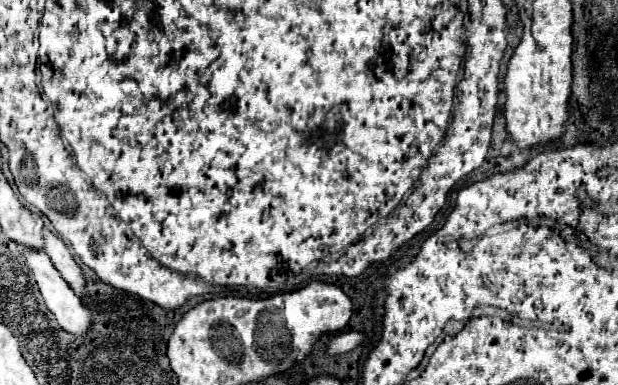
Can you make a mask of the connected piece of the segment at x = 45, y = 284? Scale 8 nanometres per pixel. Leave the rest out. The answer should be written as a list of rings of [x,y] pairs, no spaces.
[[[17,245],[17,249],[25,257],[37,281],[39,293],[47,309],[55,315],[57,323],[73,335],[87,333],[93,323],[91,311],[81,305],[81,299],[73,293],[73,289],[69,289],[59,271],[53,267],[51,259],[39,249],[25,249],[25,245]]]

